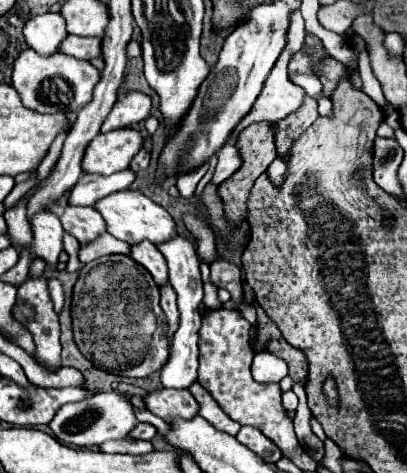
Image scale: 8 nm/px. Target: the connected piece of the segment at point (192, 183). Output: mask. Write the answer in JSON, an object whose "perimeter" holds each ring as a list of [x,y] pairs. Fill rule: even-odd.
{"perimeter":[[[202,165],[200,169],[196,169],[196,171],[192,171],[192,173],[188,173],[188,175],[180,175],[178,177],[178,191],[180,191],[180,195],[184,197],[184,199],[190,199],[192,195],[194,195],[194,187],[196,187],[196,183],[204,177],[204,173],[208,171],[208,165]]]}

